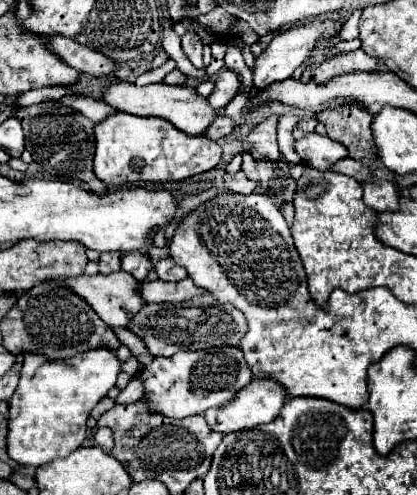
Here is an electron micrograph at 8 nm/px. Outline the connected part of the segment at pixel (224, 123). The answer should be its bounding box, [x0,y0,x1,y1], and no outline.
[205,115,237,141]

